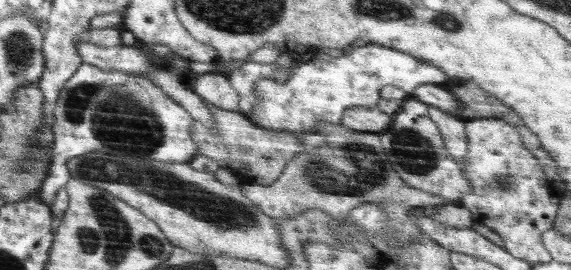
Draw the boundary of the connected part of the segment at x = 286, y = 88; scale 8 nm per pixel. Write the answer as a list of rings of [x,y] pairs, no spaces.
[[[376,43],[352,47],[330,61],[298,60],[282,52],[276,63],[290,71],[290,79],[284,83],[276,83],[274,79],[258,80],[254,87],[256,103],[245,117],[257,127],[281,133],[286,131],[295,137],[300,133],[319,132],[323,126],[342,126],[346,109],[376,106],[382,86],[391,85],[410,95],[422,85],[440,86],[448,82],[439,66]]]

